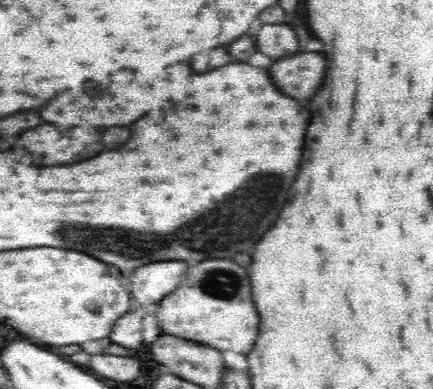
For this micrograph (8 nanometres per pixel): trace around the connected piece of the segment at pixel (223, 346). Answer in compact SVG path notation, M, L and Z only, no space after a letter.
M231 259L202 261L196 266L189 266L188 276L180 286L155 304L154 316L158 322L160 336L178 337L181 340L196 342L222 352L232 350L247 355L254 346L260 317L252 300L249 286L248 268L236 264Z

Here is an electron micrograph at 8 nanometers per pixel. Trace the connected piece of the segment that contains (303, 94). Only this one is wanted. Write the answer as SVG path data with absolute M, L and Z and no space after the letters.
M316 52L296 54L278 60L270 66L270 76L276 88L290 98L310 98L322 82L324 56Z

